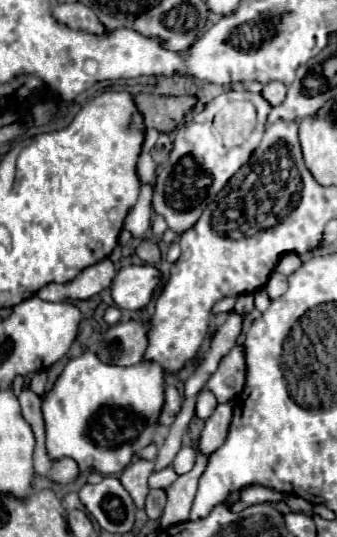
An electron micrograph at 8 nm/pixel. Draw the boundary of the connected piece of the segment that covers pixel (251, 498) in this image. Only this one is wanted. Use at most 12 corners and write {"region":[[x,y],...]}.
{"region":[[245,487],[231,511],[259,503],[279,503],[285,495],[269,487]]}

